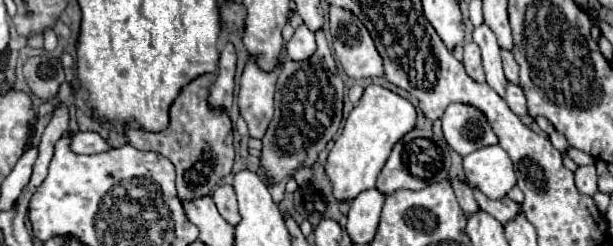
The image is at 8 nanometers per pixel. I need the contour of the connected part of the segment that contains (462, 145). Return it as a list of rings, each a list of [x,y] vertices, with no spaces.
[[[452,103],[442,115],[442,131],[448,145],[462,157],[498,141],[486,115],[466,103]]]

